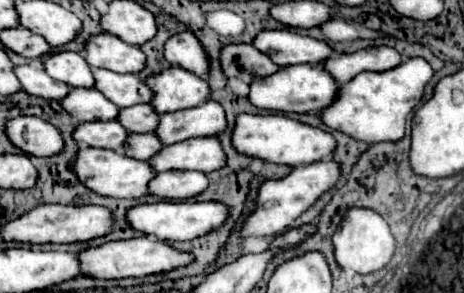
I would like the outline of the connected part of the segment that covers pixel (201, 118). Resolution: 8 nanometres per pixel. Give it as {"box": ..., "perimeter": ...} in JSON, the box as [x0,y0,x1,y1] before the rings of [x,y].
{"box":[156,101,226,143],"perimeter":[[[204,101],[198,107],[164,113],[160,115],[160,125],[156,135],[166,143],[178,143],[190,137],[214,137],[226,129],[226,111],[216,101]]]}

